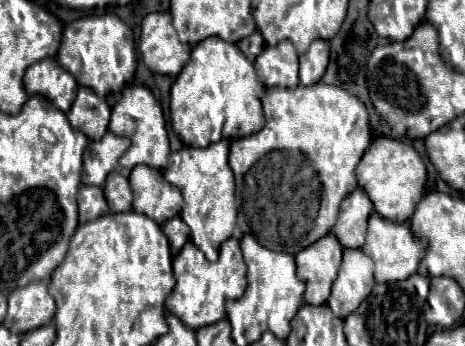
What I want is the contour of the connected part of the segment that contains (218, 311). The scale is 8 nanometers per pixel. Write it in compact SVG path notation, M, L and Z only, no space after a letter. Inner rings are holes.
M236 236L222 244L222 252L216 262L208 262L206 256L188 242L182 252L174 258L176 286L166 300L166 310L176 314L192 330L214 324L226 316L226 302L238 300L246 288L246 264L240 252L240 240Z

